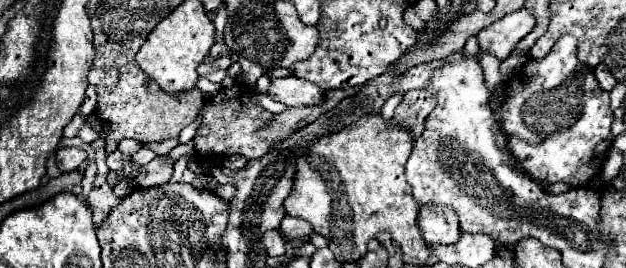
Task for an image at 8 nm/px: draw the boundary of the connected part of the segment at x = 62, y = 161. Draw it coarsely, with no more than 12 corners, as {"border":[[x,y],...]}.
{"border":[[62,147],[56,153],[58,169],[76,171],[86,151]]}

